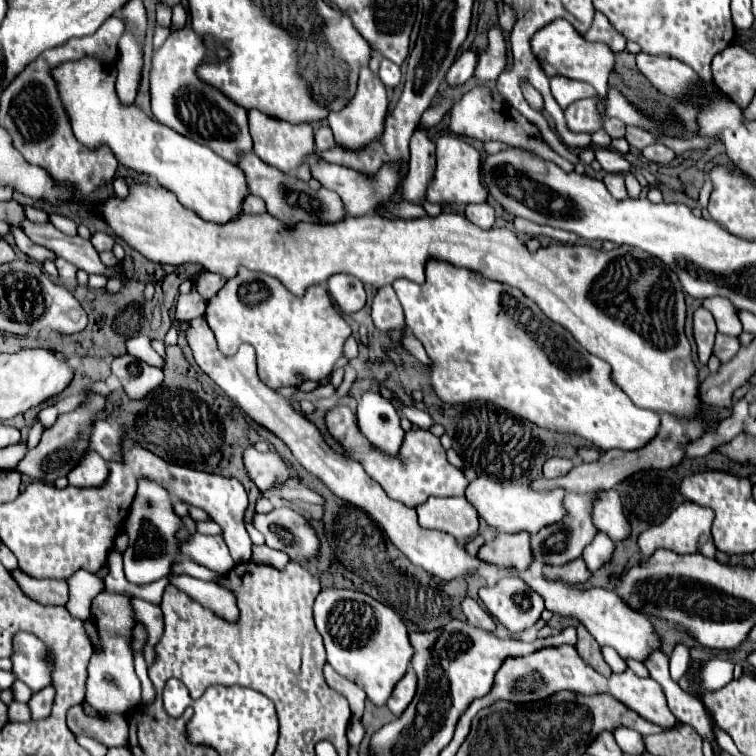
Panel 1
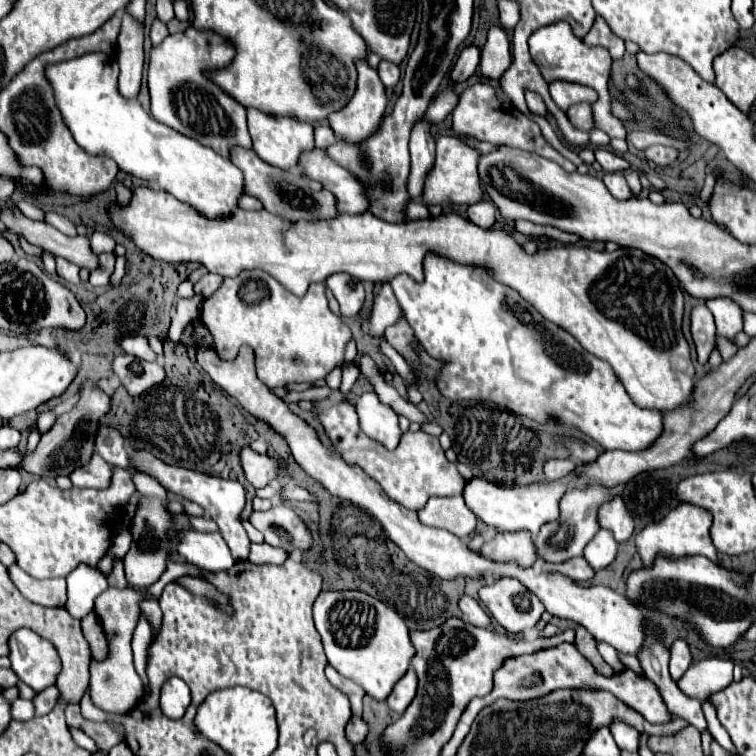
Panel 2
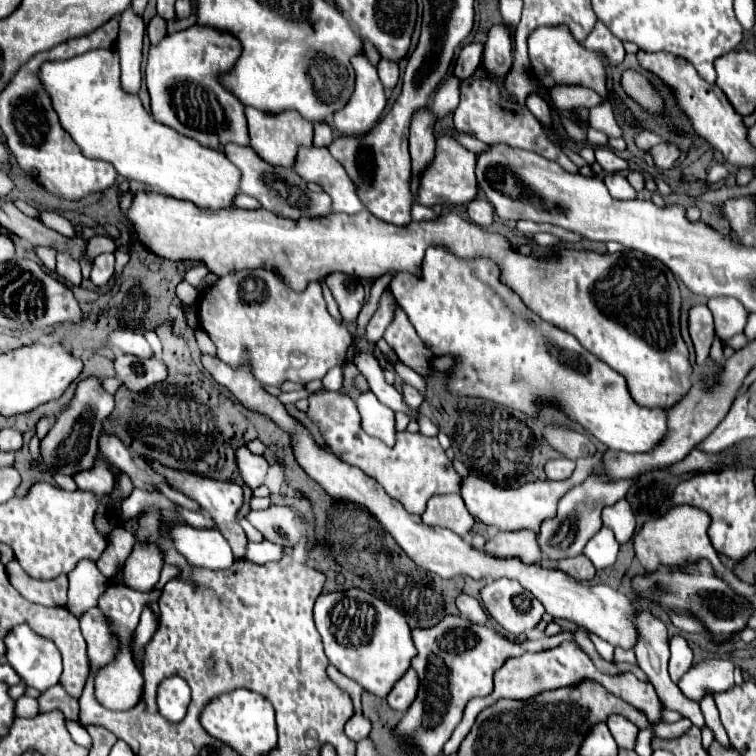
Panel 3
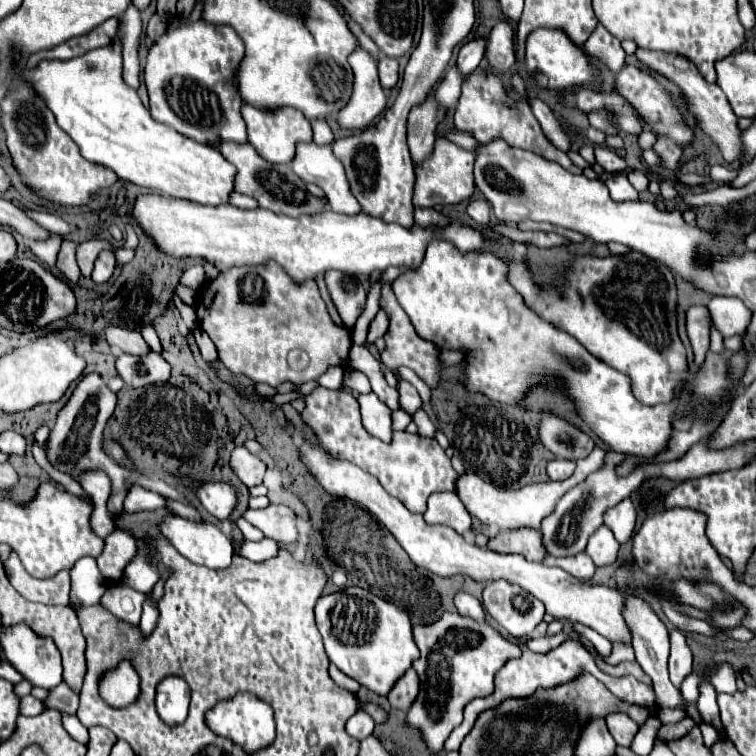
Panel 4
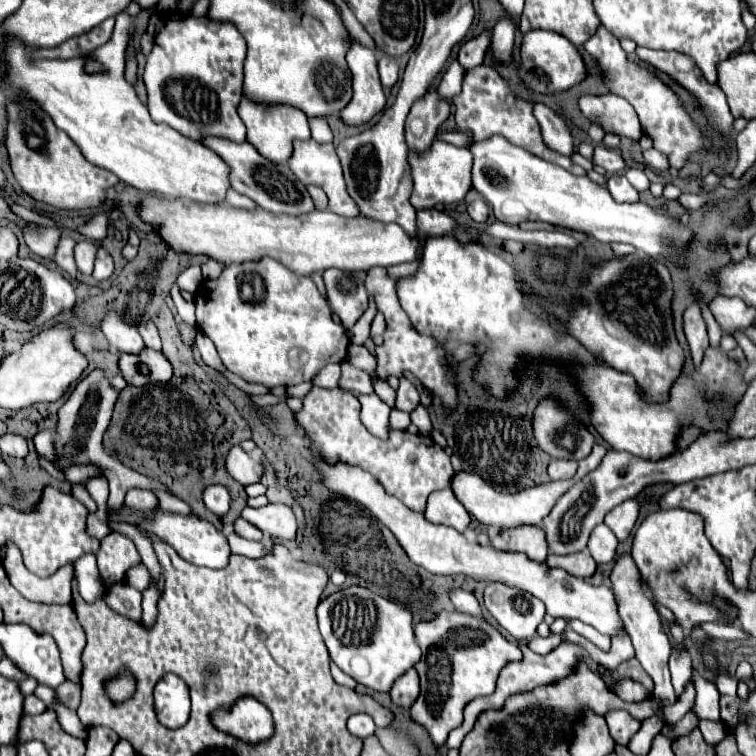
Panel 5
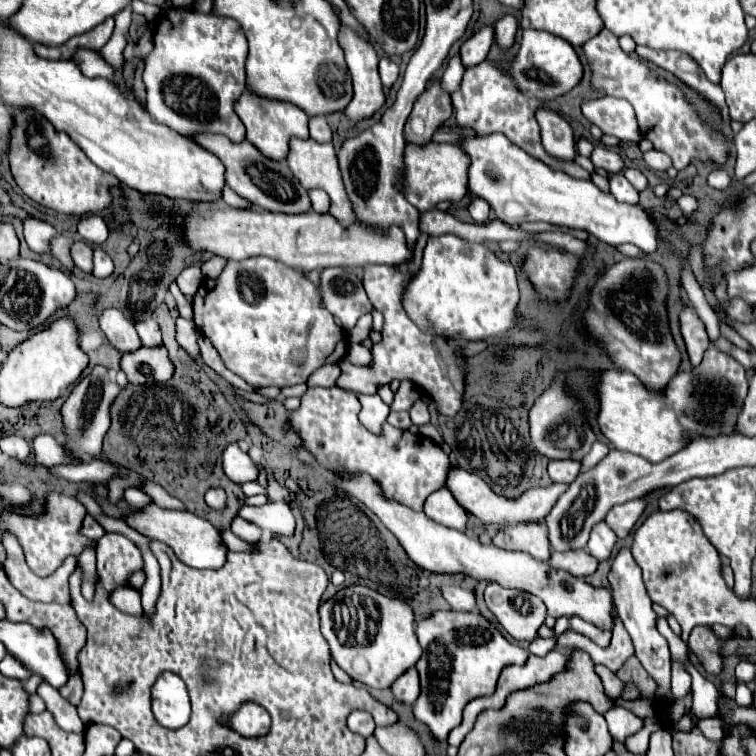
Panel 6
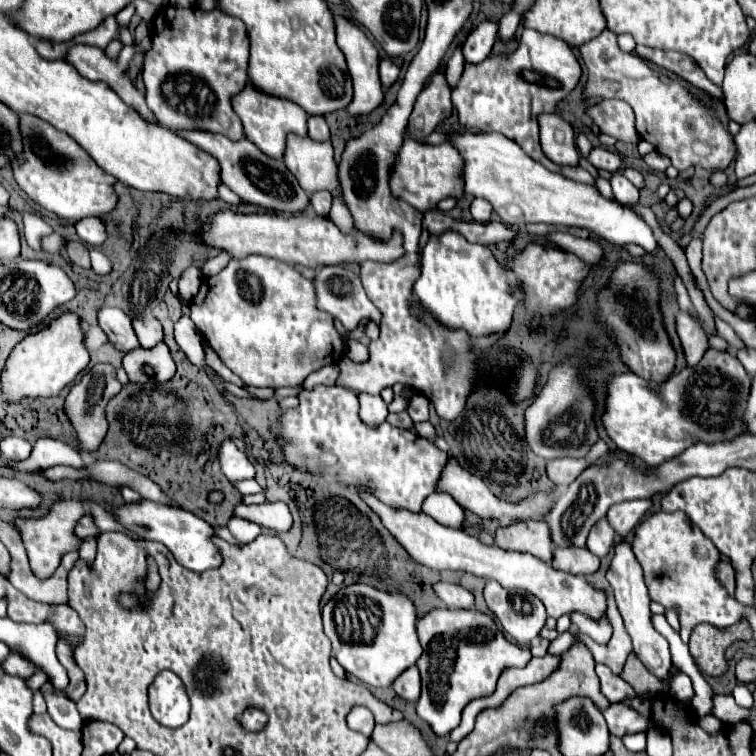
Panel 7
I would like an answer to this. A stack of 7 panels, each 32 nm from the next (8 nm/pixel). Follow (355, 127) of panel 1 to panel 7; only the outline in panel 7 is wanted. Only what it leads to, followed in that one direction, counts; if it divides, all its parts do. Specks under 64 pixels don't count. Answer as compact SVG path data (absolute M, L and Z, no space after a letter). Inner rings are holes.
M336 16L336 36L338 36L338 46L346 56L348 72L350 72L352 84L354 84L354 98L346 110L354 118L370 114L384 102L384 94L382 94L382 86L380 86L380 78L378 78L378 60L380 60L378 50L366 38L366 34L356 24L350 24L344 16Z

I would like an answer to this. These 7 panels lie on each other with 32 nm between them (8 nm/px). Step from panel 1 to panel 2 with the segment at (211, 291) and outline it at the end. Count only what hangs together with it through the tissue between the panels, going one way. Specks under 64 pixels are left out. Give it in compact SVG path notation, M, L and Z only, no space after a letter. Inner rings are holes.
M204 274L196 284L194 284L194 292L198 292L202 298L208 298L208 296L212 296L218 288L220 288L220 284L222 284L222 276L216 276L216 274Z

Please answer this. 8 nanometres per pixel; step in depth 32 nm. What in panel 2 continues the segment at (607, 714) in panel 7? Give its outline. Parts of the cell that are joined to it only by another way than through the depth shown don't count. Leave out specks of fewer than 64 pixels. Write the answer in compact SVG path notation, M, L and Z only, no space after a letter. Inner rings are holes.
M620 722L612 724L610 732L612 732L616 744L622 750L626 750L626 752L638 752L638 748L640 748L640 732L636 732L634 728L628 728L628 724L620 724Z

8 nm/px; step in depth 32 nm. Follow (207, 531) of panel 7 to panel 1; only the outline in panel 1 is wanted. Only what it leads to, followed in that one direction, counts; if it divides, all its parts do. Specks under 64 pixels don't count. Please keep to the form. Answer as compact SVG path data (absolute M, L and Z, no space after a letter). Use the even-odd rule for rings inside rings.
M194 534L186 544L180 546L180 552L190 556L194 562L204 564L206 568L220 572L220 574L228 574L232 570L232 566L236 564L232 560L222 536Z

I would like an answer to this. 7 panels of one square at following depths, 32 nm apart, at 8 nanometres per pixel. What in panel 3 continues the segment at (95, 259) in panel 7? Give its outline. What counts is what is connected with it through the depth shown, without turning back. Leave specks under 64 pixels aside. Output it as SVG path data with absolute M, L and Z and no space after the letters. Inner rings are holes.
M100 254L90 274L90 282L94 286L106 286L114 274L114 254Z

